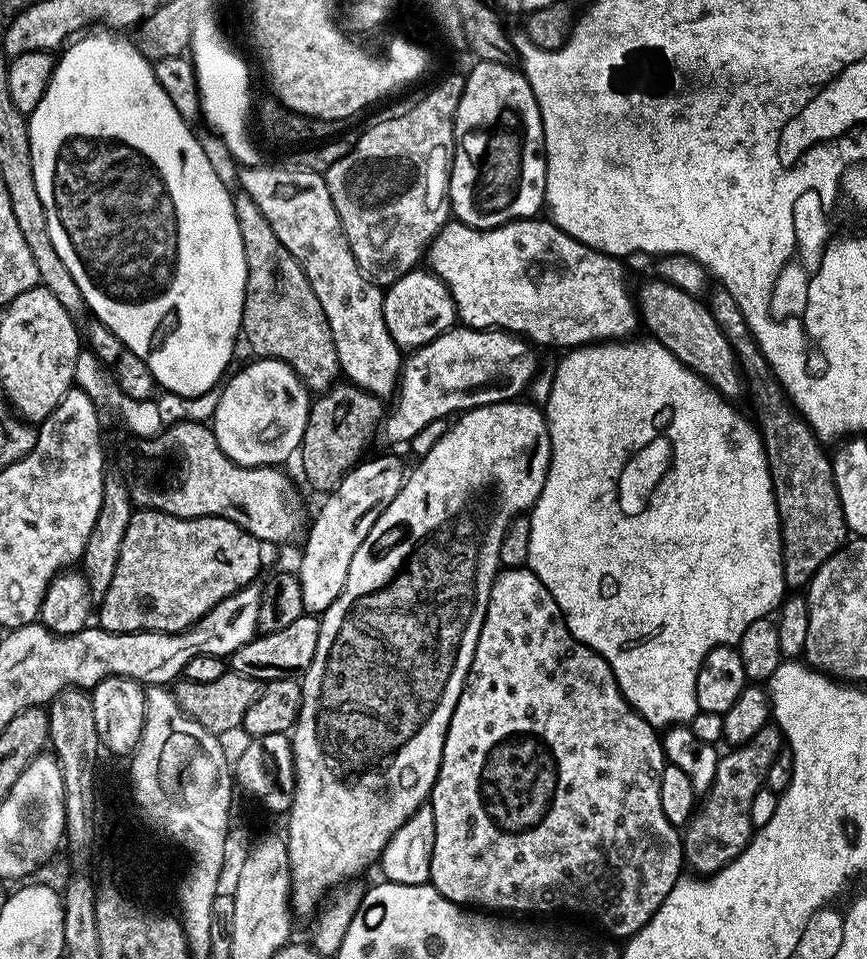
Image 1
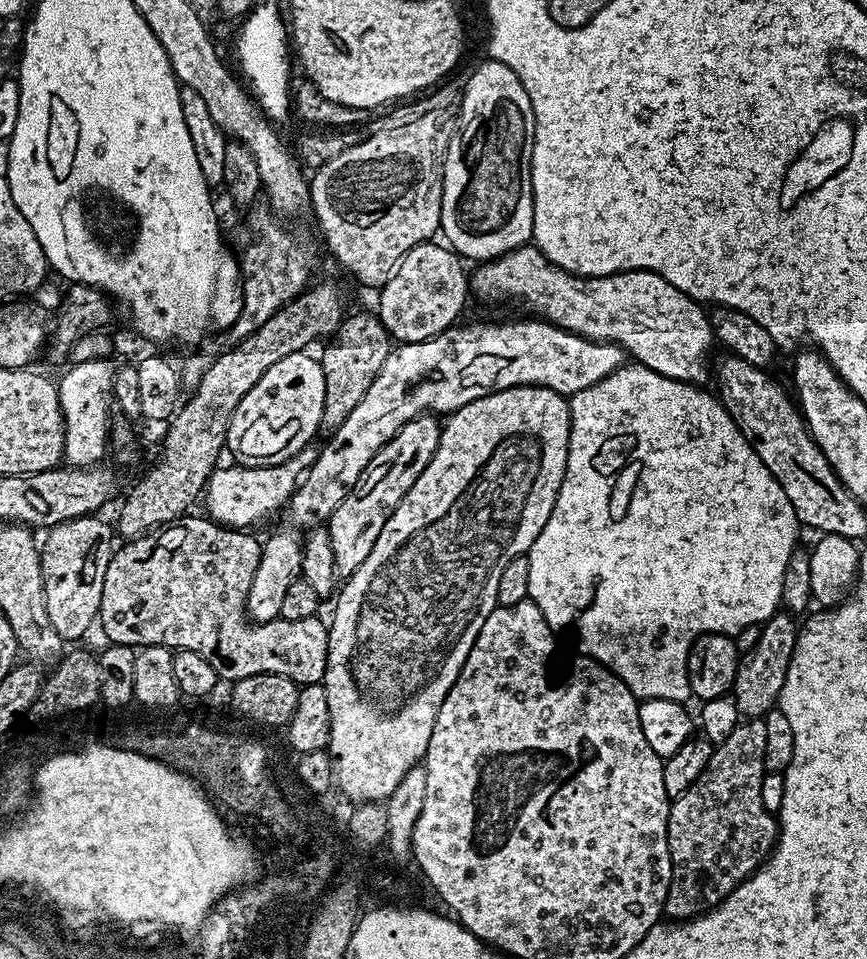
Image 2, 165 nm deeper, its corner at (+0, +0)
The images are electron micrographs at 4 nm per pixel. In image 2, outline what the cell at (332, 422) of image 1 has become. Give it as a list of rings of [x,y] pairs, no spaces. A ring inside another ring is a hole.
[[[375,311],[345,315],[325,344],[328,345],[324,353],[318,356],[322,378],[326,378],[326,398],[322,402],[320,426],[325,433],[331,434],[342,426],[342,422],[346,422],[346,418],[350,418],[354,406],[366,398],[366,390],[370,390],[374,378],[378,378],[378,370],[382,370],[382,362],[386,362],[394,344]]]

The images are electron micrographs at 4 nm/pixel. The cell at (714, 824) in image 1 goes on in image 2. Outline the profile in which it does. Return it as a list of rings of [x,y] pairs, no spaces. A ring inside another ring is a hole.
[[[744,718],[738,726],[734,726],[730,738],[726,738],[726,742],[715,745],[712,750],[712,757],[706,766],[706,770],[698,778],[698,782],[694,782],[694,786],[690,786],[690,790],[686,790],[686,794],[679,796],[677,800],[671,801],[668,809],[668,849],[670,850],[670,862],[672,863],[672,884],[668,888],[666,894],[666,902],[664,903],[663,915],[671,918],[673,921],[691,920],[694,916],[700,916],[704,912],[709,912],[711,908],[722,903],[728,895],[739,886],[743,880],[751,876],[765,860],[768,859],[768,853],[776,847],[776,837],[778,835],[778,820],[773,813],[766,810],[766,806],[762,806],[762,778],[766,775],[764,770],[764,759],[766,758],[766,726],[763,719],[760,718]]]

